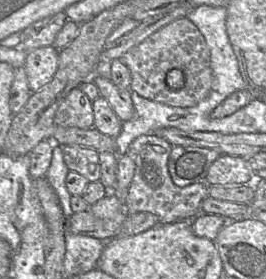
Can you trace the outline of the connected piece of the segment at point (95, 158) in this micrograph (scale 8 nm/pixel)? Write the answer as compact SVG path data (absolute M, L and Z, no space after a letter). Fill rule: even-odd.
M62 145L62 150L69 170L83 175L89 182L100 180L99 153L94 148Z

